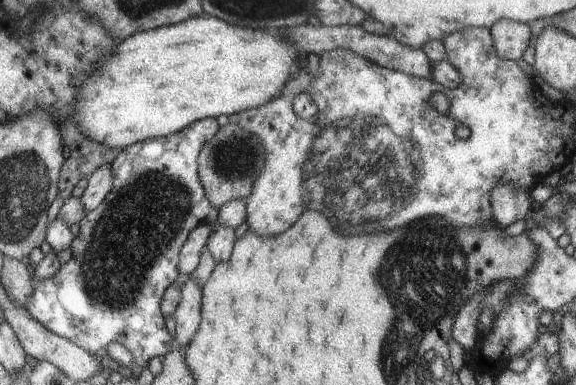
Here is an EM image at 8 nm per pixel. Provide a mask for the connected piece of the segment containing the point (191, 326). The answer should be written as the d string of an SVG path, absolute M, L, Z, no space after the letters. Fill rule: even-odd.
M188 278L182 286L182 302L178 312L174 314L176 320L176 342L182 348L188 348L196 338L202 322L204 322L204 286L198 280Z

